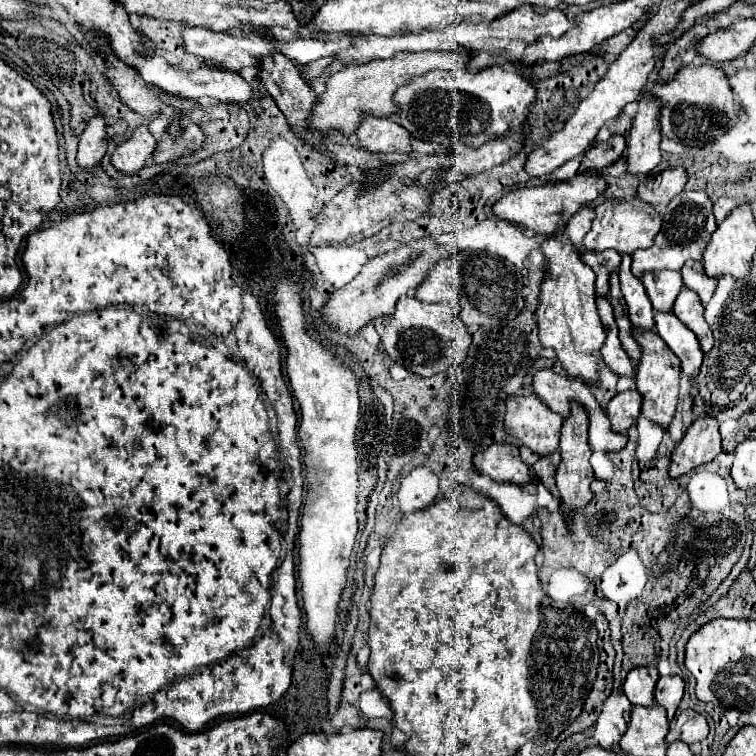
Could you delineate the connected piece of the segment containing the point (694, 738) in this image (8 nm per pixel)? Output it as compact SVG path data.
M689 710L689 720L681 726L681 740L691 746L695 742L703 742L707 734L709 734L709 724L705 716L701 716L695 710Z

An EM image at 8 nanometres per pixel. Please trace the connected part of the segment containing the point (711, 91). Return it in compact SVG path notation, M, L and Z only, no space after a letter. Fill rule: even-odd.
M703 64L699 68L683 66L677 72L677 78L667 82L665 86L657 86L655 94L663 100L663 108L661 108L661 130L663 130L663 136L673 138L673 140L685 144L687 148L703 148L705 144L715 140L715 136L725 134L731 126L739 124L739 120L741 120L743 106L741 106L739 100L733 98L733 88L729 84L729 78L727 78L725 70L717 68L713 64Z

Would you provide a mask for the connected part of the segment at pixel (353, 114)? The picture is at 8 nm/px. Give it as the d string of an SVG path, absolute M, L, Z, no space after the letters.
M473 48L453 54L453 52L399 52L389 60L371 60L371 64L349 64L343 66L327 80L327 90L323 98L315 104L311 126L319 132L341 130L343 134L353 134L365 116L391 116L397 112L393 104L393 92L405 84L409 78L419 76L429 70L463 70L471 58Z

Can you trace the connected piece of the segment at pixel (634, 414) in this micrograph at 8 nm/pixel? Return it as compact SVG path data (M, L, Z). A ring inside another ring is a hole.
M625 390L619 392L609 404L607 404L607 418L611 420L611 428L619 434L625 434L633 424L637 424L637 418L641 414L643 396L637 390Z

